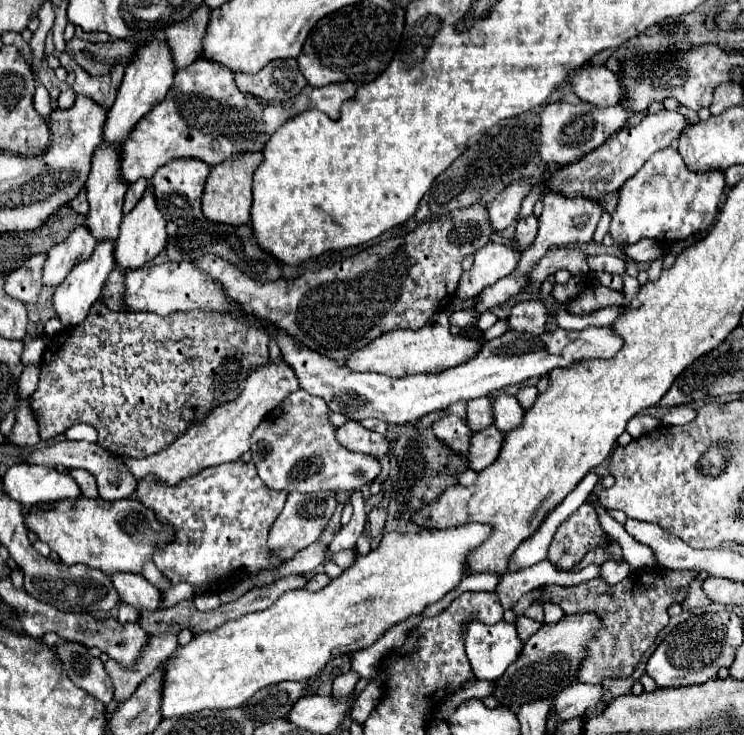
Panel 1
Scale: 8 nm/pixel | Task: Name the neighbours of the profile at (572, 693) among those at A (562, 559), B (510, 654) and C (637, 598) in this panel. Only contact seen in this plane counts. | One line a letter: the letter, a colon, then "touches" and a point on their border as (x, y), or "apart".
A: apart
B: apart
C: touches (588, 683)

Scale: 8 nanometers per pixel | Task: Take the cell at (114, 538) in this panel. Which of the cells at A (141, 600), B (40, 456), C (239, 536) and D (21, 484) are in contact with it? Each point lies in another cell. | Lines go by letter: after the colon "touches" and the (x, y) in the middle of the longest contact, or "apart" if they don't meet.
A: touches (124, 571)
B: touches (115, 499)
C: touches (159, 522)
D: touches (53, 500)

